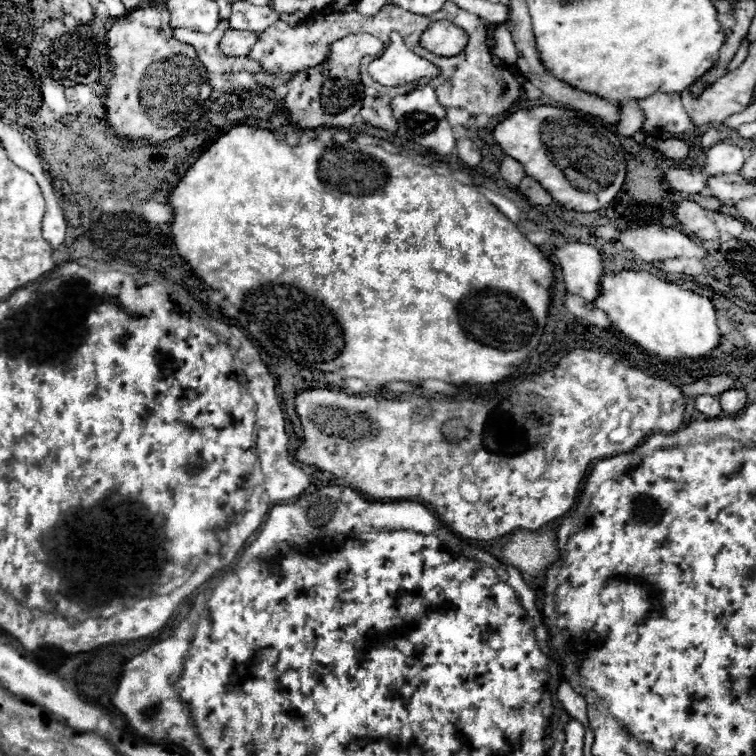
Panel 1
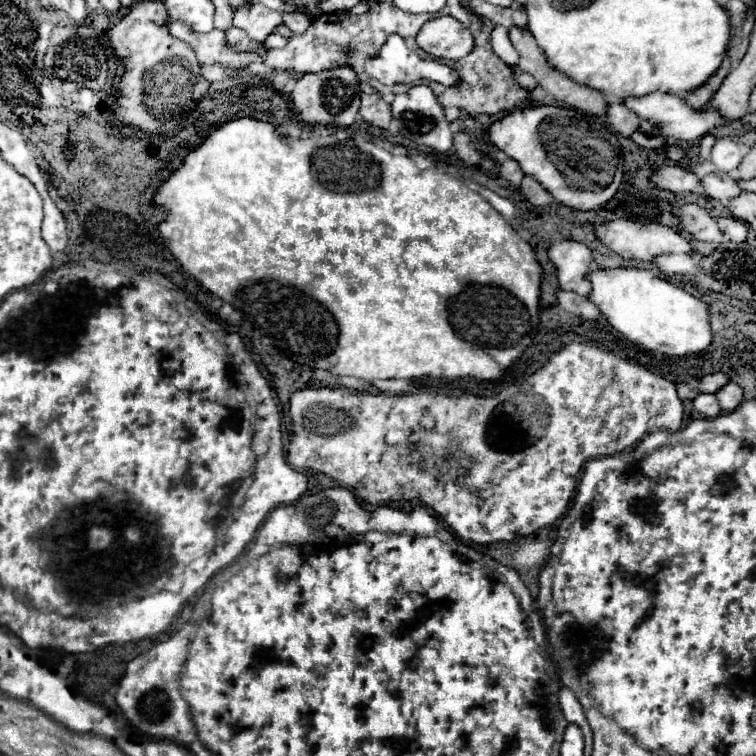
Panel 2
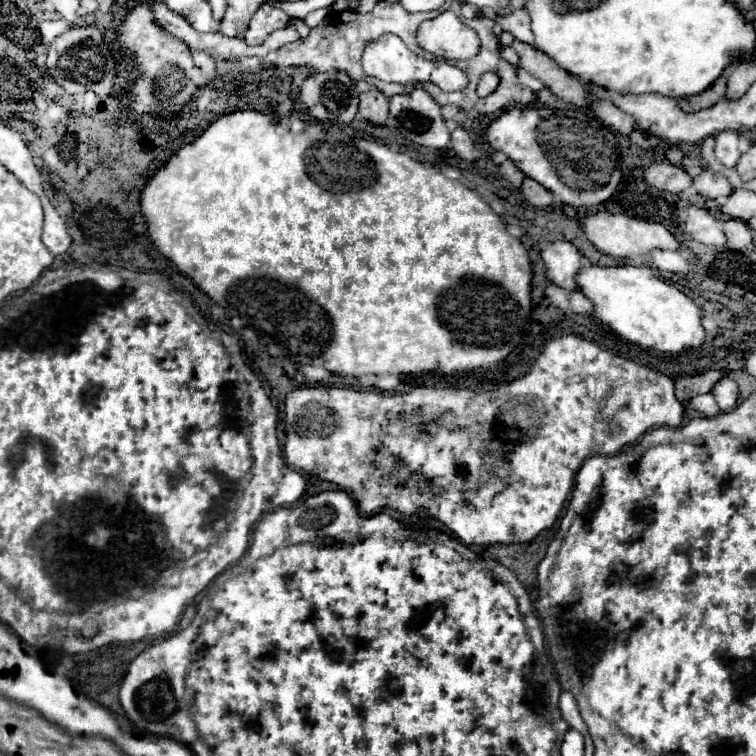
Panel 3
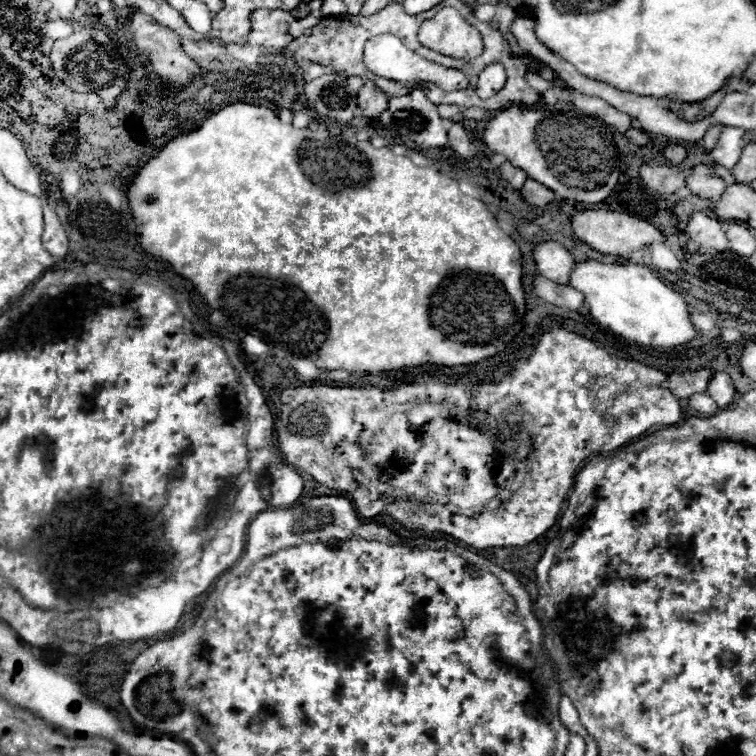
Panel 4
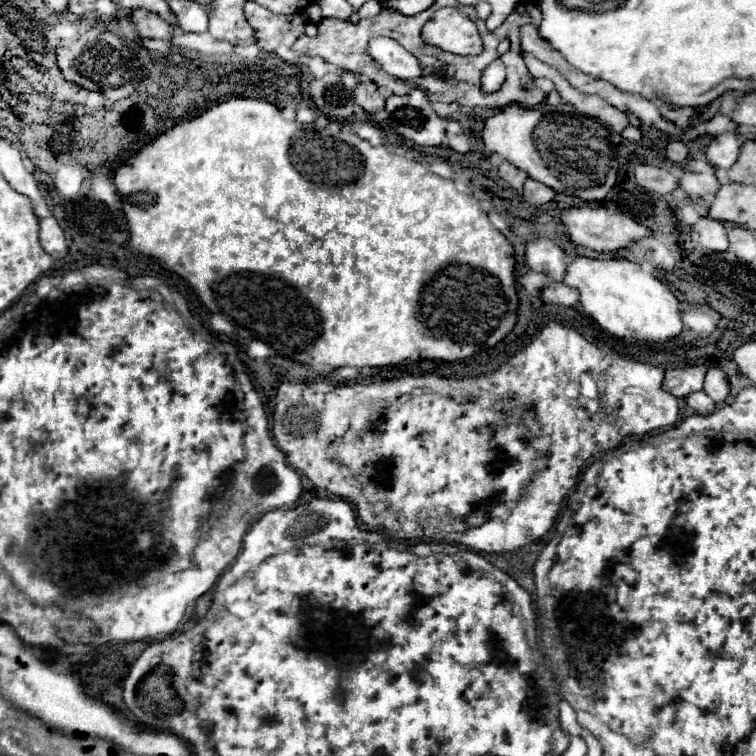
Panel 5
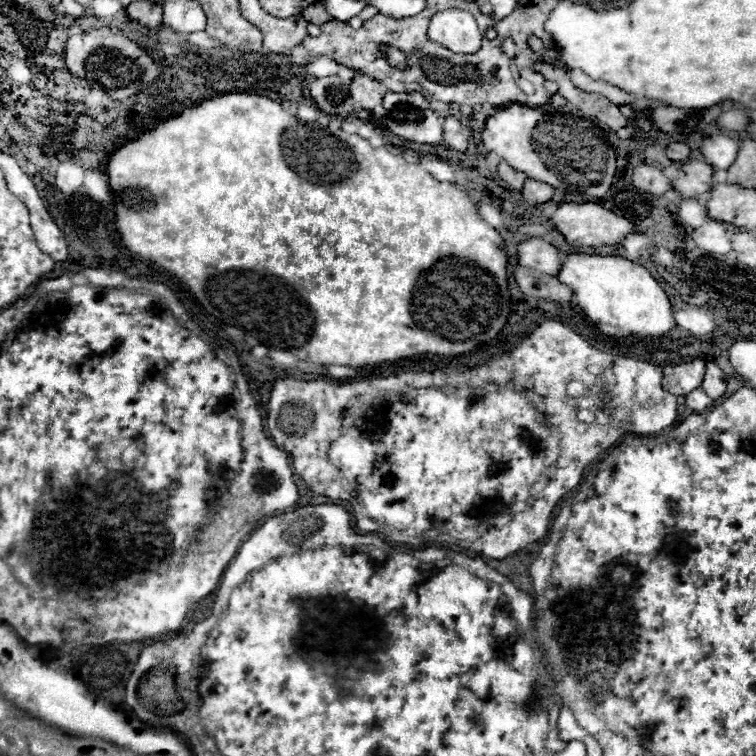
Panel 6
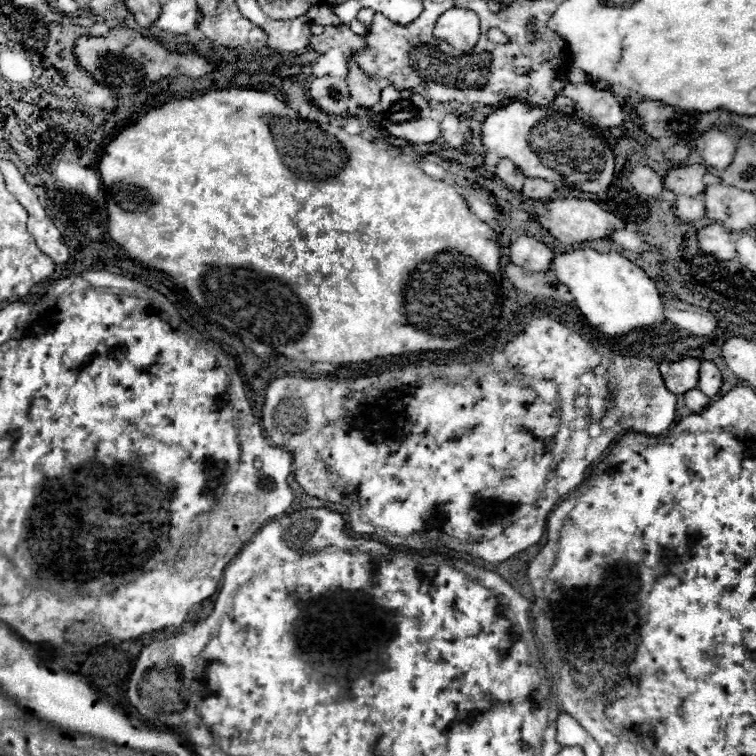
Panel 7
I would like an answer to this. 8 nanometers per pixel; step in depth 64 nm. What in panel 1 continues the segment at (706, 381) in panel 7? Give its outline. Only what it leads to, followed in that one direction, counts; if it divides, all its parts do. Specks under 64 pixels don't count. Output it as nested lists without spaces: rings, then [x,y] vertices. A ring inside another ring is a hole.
[[[732,388],[732,390],[726,390],[724,394],[720,394],[720,406],[726,414],[740,414],[744,408],[746,408],[746,392],[740,390],[740,388]]]

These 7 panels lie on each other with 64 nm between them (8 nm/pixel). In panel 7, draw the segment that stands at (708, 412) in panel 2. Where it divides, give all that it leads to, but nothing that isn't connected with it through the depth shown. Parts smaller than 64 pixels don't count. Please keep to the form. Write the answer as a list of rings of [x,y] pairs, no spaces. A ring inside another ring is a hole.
[[[694,388],[694,390],[688,390],[690,394],[688,394],[688,404],[690,404],[690,408],[692,408],[692,412],[702,412],[704,408],[708,408],[710,406],[710,402],[712,402],[712,398],[708,398],[706,394],[702,394],[698,388]]]

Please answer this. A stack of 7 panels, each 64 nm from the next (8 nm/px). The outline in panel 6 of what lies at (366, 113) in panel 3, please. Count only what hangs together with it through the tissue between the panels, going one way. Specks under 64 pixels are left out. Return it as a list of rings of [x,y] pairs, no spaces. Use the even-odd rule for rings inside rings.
[[[360,74],[354,78],[354,82],[350,86],[350,94],[356,100],[356,104],[360,104],[364,110],[374,110],[376,106],[382,104],[384,90],[376,80]]]

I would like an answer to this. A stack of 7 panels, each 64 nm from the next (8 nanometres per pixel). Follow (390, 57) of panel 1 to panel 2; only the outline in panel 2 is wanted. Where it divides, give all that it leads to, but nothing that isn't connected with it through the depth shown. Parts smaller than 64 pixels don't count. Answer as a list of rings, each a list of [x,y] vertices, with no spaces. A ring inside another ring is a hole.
[[[390,34],[378,56],[370,58],[364,68],[370,78],[376,78],[386,86],[408,84],[420,78],[434,80],[446,86],[456,82],[456,74],[448,66],[422,60],[406,46],[406,42],[398,34]]]

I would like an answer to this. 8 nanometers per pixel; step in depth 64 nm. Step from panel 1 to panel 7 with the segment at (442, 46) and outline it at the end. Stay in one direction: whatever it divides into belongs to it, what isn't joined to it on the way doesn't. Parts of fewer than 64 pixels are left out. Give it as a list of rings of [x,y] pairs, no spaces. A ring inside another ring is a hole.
[[[450,8],[434,24],[434,36],[456,50],[472,50],[480,38],[478,16],[466,8]]]

